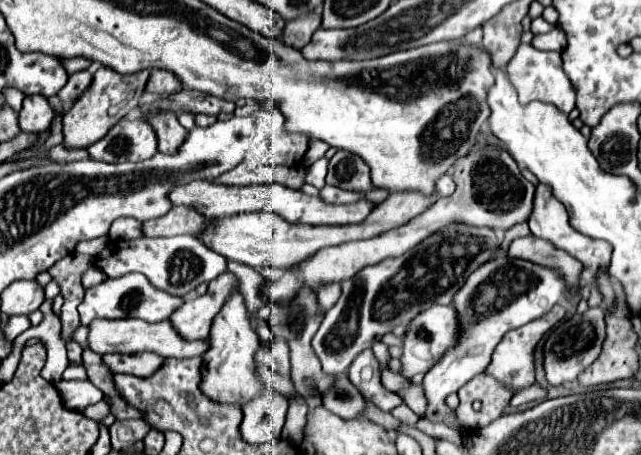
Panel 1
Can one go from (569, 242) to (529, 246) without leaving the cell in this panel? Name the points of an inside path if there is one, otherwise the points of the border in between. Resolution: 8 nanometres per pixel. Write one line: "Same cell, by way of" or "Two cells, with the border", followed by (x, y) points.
Two cells, with the border (531, 235), (548, 240), (556, 248), (564, 250), (564, 252), (567, 252), (567, 254), (581, 262), (583, 269), (581, 270), (579, 283), (575, 288)

